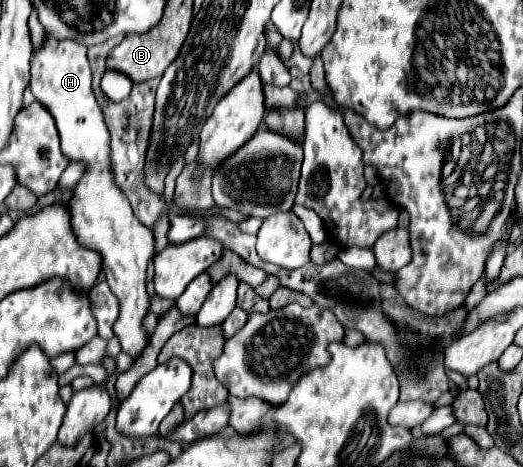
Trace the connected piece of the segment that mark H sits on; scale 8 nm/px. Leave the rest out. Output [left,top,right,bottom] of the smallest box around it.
[29,36,155,356]

